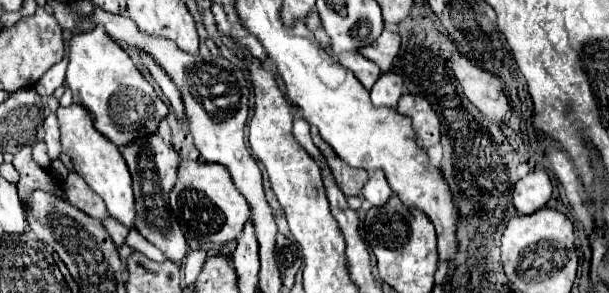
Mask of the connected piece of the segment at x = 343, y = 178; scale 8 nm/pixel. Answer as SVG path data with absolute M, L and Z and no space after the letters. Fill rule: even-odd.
M311 126L311 138L313 138L313 144L325 156L329 168L333 170L337 186L345 192L345 196L359 196L363 184L369 180L369 174L365 170L357 170L357 168L351 168L349 164L341 162L341 158L337 158L337 154L333 152L333 148L327 142L323 142L323 138L319 136L319 130L315 126ZM359 176L361 176L361 180L359 180Z

